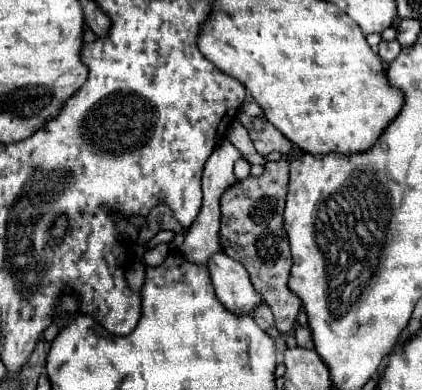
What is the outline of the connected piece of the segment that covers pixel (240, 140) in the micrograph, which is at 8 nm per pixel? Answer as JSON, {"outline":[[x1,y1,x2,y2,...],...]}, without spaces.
{"outline":[[233,121,229,125,229,131,227,131,227,139,243,153,249,157,249,163,251,165,265,165,265,157,261,157,259,153,255,153,255,147,251,145,251,139,249,139,249,133,247,129,239,123,239,121]]}

